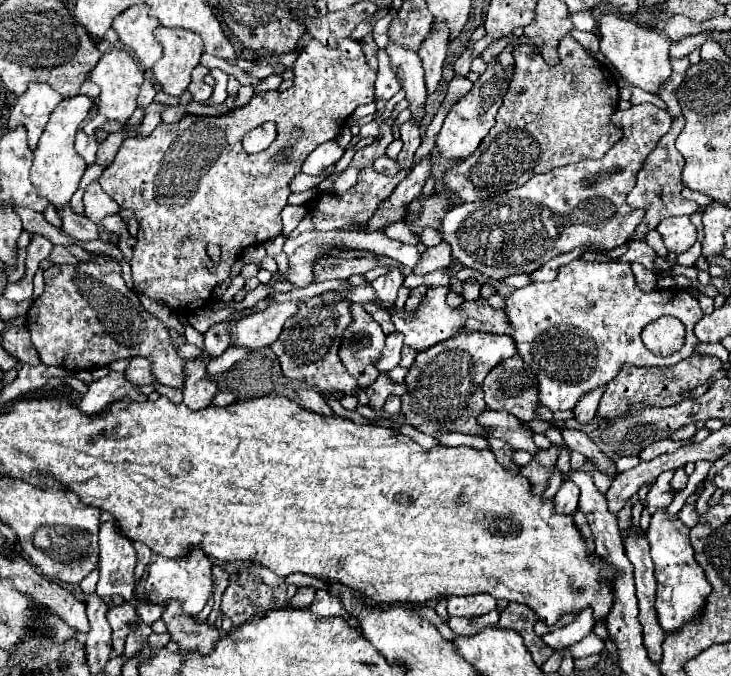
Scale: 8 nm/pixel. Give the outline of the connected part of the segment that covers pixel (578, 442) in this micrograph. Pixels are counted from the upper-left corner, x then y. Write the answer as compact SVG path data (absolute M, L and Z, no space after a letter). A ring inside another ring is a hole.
M559 428L561 430L561 436L563 436L563 442L569 450L575 450L575 452L581 452L583 456L591 458L595 462L595 466L603 472L609 472L609 474L617 474L615 470L615 464L591 442L591 438L581 432L581 430L575 430L575 428Z

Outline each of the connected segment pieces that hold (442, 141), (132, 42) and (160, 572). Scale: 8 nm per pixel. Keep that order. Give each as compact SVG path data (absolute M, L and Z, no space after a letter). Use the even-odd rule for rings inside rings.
M493 58L487 64L487 70L479 76L477 82L473 82L473 88L463 98L459 98L445 116L445 122L437 134L437 146L443 158L463 160L477 150L481 140L489 134L491 126L495 124L495 114L503 104L511 80L513 80L513 68L503 68L497 62L497 58Z
M135 4L113 20L113 30L117 30L119 40L143 62L145 68L151 68L163 54L161 44L153 36L155 26L159 26L159 20L149 18L147 4Z
M193 548L193 552L189 552L189 556L181 556L181 560L169 560L163 556L157 556L157 560L153 564L149 564L149 576L145 580L145 596L149 602L157 602L163 604L167 600L181 600L183 610L187 614L197 616L209 594L213 594L213 584L211 584L211 560L209 556L205 556L199 548Z

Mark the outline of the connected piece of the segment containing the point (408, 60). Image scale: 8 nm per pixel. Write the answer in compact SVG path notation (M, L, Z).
M389 40L389 44L387 44L387 54L391 56L391 64L397 74L397 80L405 88L407 100L411 102L409 110L413 112L413 120L417 124L421 124L421 118L425 116L423 106L427 100L427 88L425 88L425 80L423 80L421 60L415 50L405 48L393 40Z

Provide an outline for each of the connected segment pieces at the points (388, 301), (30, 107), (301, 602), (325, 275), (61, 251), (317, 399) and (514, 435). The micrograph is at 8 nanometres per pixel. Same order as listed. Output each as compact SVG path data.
M397 262L395 266L389 266L387 274L383 274L383 276L379 276L379 278L375 278L371 282L371 286L375 288L375 292L377 292L379 300L381 300L381 304L377 304L377 306L383 308L383 306L391 306L395 302L397 292L399 292L399 288L403 284L403 278L405 276L401 272L401 264Z
M29 84L29 88L17 98L7 124L9 128L23 124L29 134L29 148L33 150L49 120L49 114L61 100L63 96L49 88L49 84Z
M311 586L299 588L299 590L297 590L297 594L293 596L291 604L293 604L293 606L297 606L297 608L307 608L307 606L311 604L311 600L313 600L313 594L315 594L315 588L311 588Z
M369 254L365 258L353 258L353 260L343 260L343 258L321 258L315 264L315 278L313 282L323 282L323 280L333 280L333 278L349 278L353 274L365 274L377 266L375 254Z
M53 246L49 260L55 264L79 264L79 260L75 256L71 256L67 248L57 248L57 246Z
M293 388L293 392L295 392L297 398L299 398L299 406L303 406L305 410L317 412L317 414L321 414L321 416L333 416L333 410L331 410L329 404L321 398L319 392L305 390L305 388Z
M485 410L483 414L479 414L477 420L485 428L485 438L501 438L517 450L527 450L527 452L537 450L537 446L531 440L533 432L527 430L515 416L507 412Z

